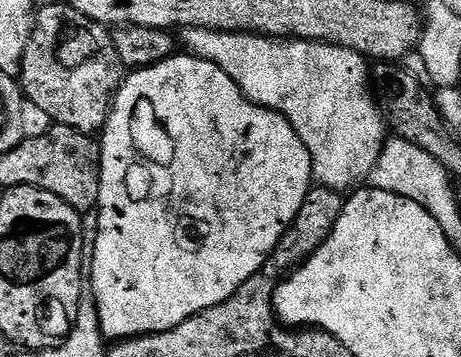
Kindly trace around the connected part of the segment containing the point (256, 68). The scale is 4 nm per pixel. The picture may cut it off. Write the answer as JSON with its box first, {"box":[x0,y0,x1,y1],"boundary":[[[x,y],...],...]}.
{"box":[181,28,385,190],"boundary":[[[185,28],[181,32],[181,44],[183,44],[188,53],[192,56],[200,56],[202,60],[213,62],[217,66],[221,66],[221,70],[225,70],[225,74],[229,74],[229,78],[233,78],[233,82],[237,82],[237,86],[246,96],[248,96],[254,104],[259,108],[268,108],[274,112],[279,112],[293,126],[293,130],[297,130],[297,138],[301,138],[301,142],[305,142],[305,150],[309,150],[309,158],[311,159],[312,177],[324,188],[334,188],[336,190],[351,190],[356,187],[370,175],[372,169],[375,168],[376,161],[385,143],[385,121],[383,114],[379,110],[373,95],[373,85],[369,79],[369,61],[366,56],[357,54],[348,48],[342,48],[336,44],[322,44],[317,40],[277,40],[274,36],[256,36],[254,32],[214,32],[212,28]]]}

